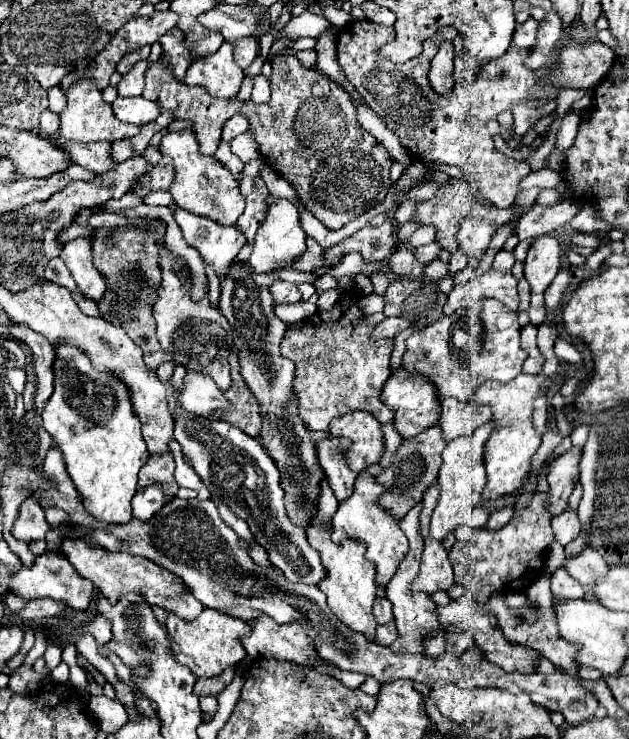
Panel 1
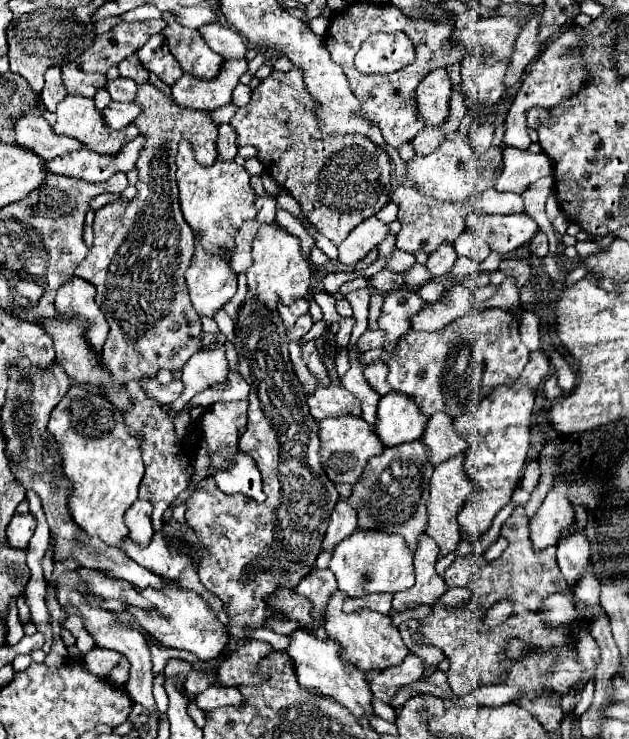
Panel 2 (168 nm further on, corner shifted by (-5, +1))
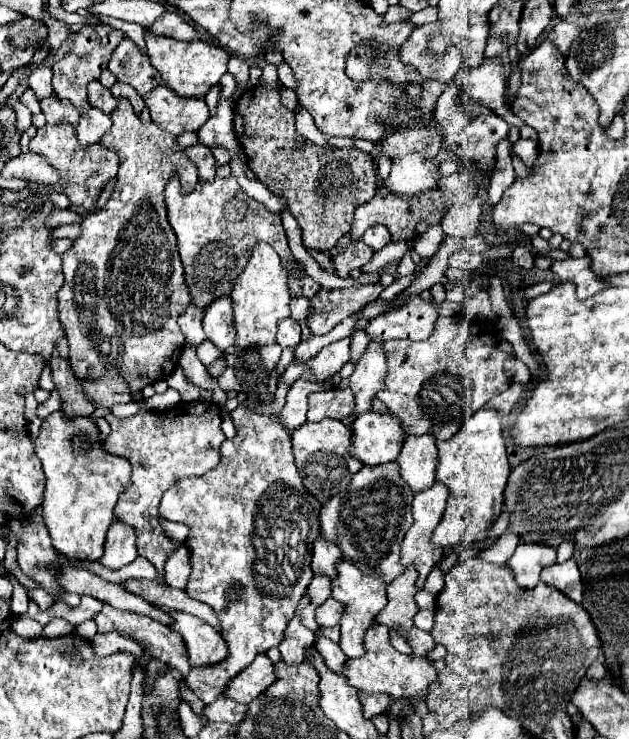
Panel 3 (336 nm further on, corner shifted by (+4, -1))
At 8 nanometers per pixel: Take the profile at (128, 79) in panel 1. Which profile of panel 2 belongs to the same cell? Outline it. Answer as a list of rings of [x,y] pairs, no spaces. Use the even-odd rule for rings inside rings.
[[[118,77],[114,81],[106,81],[106,91],[110,93],[112,101],[134,101],[134,93],[136,93],[136,83],[124,77]]]

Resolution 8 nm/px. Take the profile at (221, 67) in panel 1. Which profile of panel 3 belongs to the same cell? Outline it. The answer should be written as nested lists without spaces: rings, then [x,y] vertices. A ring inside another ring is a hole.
[[[163,85],[145,95],[145,103],[151,111],[151,119],[171,135],[197,131],[209,119],[205,99],[181,99],[181,95],[173,95],[173,91]]]

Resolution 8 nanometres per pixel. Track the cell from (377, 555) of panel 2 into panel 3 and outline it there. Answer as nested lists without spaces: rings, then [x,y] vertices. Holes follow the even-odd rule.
[[[341,557],[335,565],[337,569],[337,577],[331,581],[331,591],[333,591],[333,599],[345,603],[345,615],[341,619],[341,641],[339,647],[347,657],[359,657],[363,655],[363,635],[365,631],[371,627],[371,621],[375,619],[375,615],[385,607],[387,603],[387,583],[381,577],[365,577],[363,571],[351,563],[351,559]]]

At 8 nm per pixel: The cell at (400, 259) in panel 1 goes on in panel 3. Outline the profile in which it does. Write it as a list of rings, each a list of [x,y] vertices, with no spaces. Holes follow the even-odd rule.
[[[365,283],[353,285],[349,289],[323,289],[311,299],[311,315],[309,327],[315,335],[329,333],[339,321],[357,313],[369,301],[375,301],[385,287],[381,283]]]

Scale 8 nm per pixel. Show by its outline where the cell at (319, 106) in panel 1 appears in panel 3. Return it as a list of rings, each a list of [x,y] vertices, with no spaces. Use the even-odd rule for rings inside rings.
[[[259,83],[247,89],[235,101],[235,137],[239,145],[243,147],[247,155],[247,165],[257,175],[257,179],[265,183],[273,193],[283,195],[287,199],[289,213],[297,219],[303,231],[303,243],[317,251],[333,249],[337,239],[351,229],[353,211],[357,209],[357,205],[373,199],[377,191],[377,175],[373,167],[373,157],[369,153],[363,153],[357,147],[343,149],[343,147],[317,147],[315,143],[293,143],[295,113],[283,105],[281,101],[283,89],[285,89],[283,83],[277,83],[275,87],[267,87]]]

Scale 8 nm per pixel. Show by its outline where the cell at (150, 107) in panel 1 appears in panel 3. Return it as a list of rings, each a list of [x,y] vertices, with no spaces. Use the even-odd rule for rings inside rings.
[[[91,107],[81,117],[81,121],[77,123],[77,139],[79,139],[79,143],[83,147],[93,145],[93,143],[99,143],[101,141],[101,135],[105,135],[105,131],[109,131],[111,125],[113,125],[111,115],[107,115],[101,109]]]

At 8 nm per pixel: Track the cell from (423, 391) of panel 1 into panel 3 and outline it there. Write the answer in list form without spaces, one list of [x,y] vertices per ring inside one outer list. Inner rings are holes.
[[[367,411],[353,423],[351,455],[365,465],[381,465],[395,461],[405,441],[405,429],[391,411]]]

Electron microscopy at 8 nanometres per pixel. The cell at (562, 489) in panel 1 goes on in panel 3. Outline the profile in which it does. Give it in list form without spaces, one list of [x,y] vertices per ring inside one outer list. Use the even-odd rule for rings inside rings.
[[[519,541],[513,557],[507,565],[513,569],[517,585],[523,589],[531,589],[539,581],[539,573],[543,567],[553,565],[557,559],[557,549],[547,543],[535,541]]]

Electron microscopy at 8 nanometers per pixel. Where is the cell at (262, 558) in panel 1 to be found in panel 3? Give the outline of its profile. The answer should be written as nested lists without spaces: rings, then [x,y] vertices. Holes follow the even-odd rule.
[[[237,351],[237,355],[241,357],[241,367],[235,369],[235,375],[247,391],[247,403],[231,411],[237,435],[221,445],[221,463],[217,469],[205,473],[203,477],[177,481],[169,491],[165,491],[159,505],[161,517],[189,527],[185,545],[191,553],[191,575],[185,591],[189,597],[213,607],[221,623],[221,635],[229,643],[229,659],[225,659],[225,663],[215,663],[213,667],[191,667],[185,679],[189,689],[193,689],[205,705],[213,703],[223,693],[227,681],[235,677],[237,671],[245,669],[261,653],[261,649],[271,649],[281,643],[283,631],[311,583],[313,541],[321,529],[321,503],[303,485],[291,451],[291,433],[281,427],[281,415],[257,415],[253,411],[255,405],[269,405],[275,399],[275,395],[269,393],[269,375],[261,365],[259,351]]]

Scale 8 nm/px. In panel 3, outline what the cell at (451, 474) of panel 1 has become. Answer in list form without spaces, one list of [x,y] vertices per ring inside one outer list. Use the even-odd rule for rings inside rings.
[[[433,483],[433,487],[429,487],[429,491],[417,491],[415,493],[415,499],[413,499],[413,525],[411,529],[407,531],[405,539],[403,539],[403,545],[401,545],[401,563],[403,567],[409,567],[411,563],[415,565],[419,577],[417,577],[417,587],[423,589],[423,583],[429,575],[429,571],[433,569],[435,563],[441,561],[443,557],[443,547],[437,547],[431,543],[431,533],[433,529],[437,527],[437,523],[441,521],[441,515],[445,513],[445,507],[447,507],[447,497],[449,497],[449,489],[443,485],[443,483]]]

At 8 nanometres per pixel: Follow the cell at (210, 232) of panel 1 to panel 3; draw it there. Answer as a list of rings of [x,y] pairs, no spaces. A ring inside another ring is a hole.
[[[189,301],[187,309],[179,315],[179,327],[187,339],[187,343],[193,343],[193,345],[199,345],[201,341],[205,341],[205,331],[203,331],[203,317],[205,317],[205,311],[199,309],[193,301]]]

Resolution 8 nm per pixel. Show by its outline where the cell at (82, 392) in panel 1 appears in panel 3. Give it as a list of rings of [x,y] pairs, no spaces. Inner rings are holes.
[[[61,409],[43,419],[41,435],[35,441],[35,453],[47,477],[43,515],[53,547],[71,559],[99,561],[115,505],[129,485],[131,465],[127,459],[103,449],[99,427],[91,417],[79,415],[77,419],[69,419]]]

